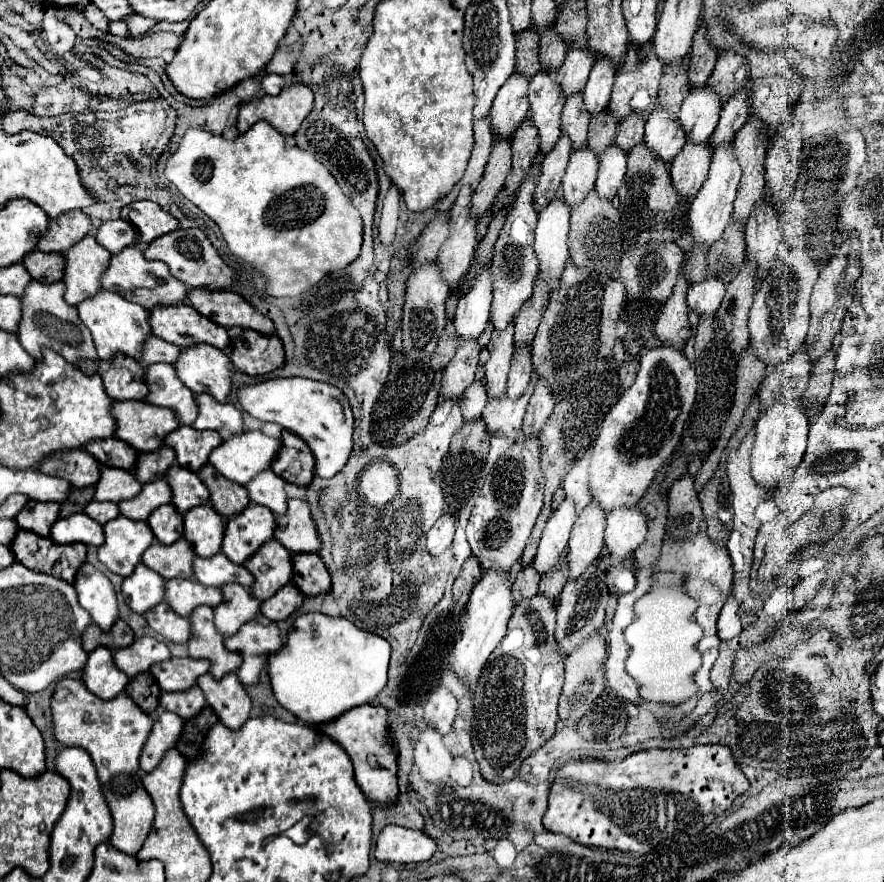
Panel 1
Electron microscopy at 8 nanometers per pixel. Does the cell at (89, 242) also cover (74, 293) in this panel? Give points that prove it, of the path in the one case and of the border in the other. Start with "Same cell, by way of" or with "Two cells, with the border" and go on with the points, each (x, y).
Same cell, by way of (74, 277)

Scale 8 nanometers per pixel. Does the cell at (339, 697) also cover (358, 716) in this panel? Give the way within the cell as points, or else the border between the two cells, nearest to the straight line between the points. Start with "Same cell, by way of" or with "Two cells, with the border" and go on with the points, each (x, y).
Two cells, with the border (315, 727), (333, 721), (333, 719), (340, 717), (345, 711), (353, 709), (353, 707), (375, 703)

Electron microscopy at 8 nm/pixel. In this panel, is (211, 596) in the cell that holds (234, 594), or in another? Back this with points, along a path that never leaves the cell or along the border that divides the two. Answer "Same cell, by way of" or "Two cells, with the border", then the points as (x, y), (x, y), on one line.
Two cells, with the border (213, 608), (217, 607), (217, 605), (220, 605), (221, 601), (224, 601), (223, 594), (221, 593), (221, 588)

